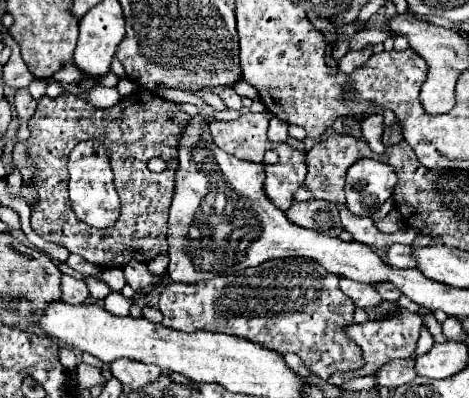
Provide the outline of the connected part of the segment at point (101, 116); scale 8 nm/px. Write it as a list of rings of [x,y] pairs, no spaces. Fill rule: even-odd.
[[[134,91],[108,109],[96,109],[72,93],[54,99],[44,95],[38,99],[36,113],[28,121],[30,137],[26,141],[28,165],[34,167],[30,189],[38,193],[32,203],[32,231],[100,267],[124,267],[130,259],[148,263],[156,255],[166,253],[168,205],[172,201],[178,167],[176,145],[180,129],[188,119],[190,117],[180,111],[176,103],[162,99],[152,91]],[[86,139],[106,143],[114,185],[120,195],[120,217],[116,225],[108,229],[96,229],[78,221],[68,201],[68,155]],[[154,157],[166,161],[164,171],[154,173],[148,169],[148,161]]]

